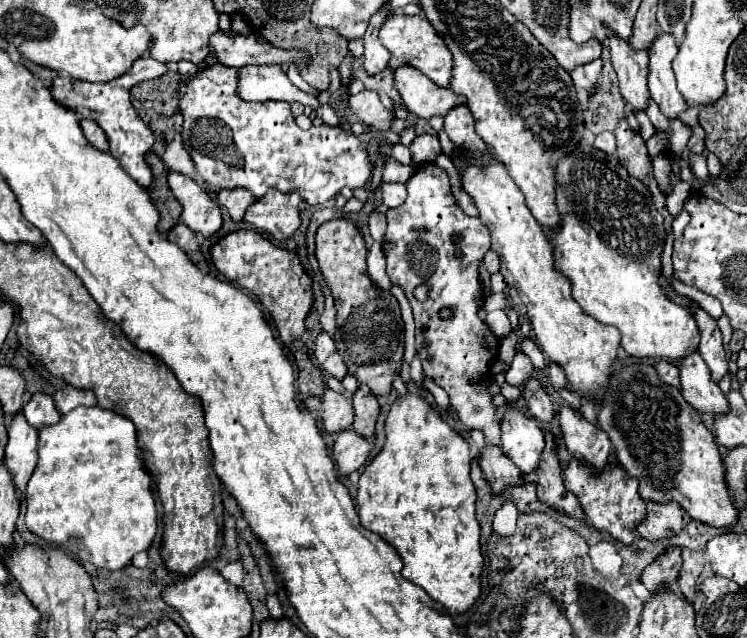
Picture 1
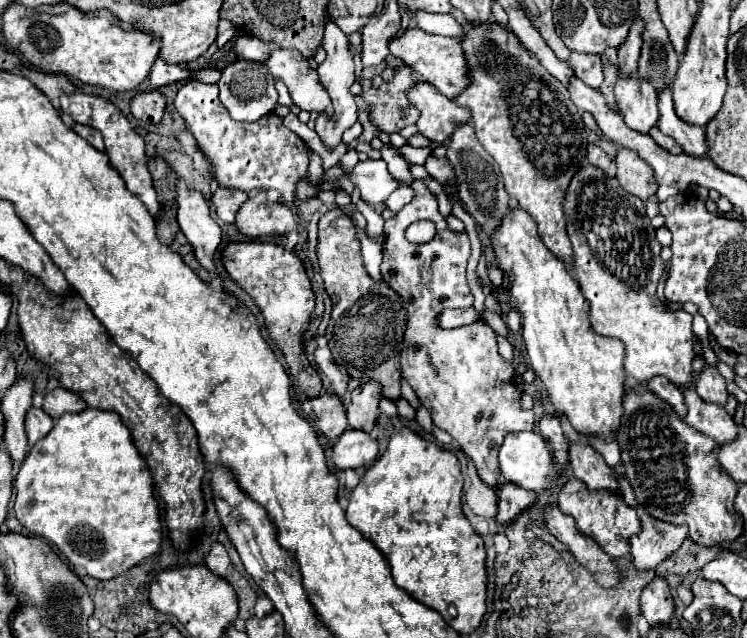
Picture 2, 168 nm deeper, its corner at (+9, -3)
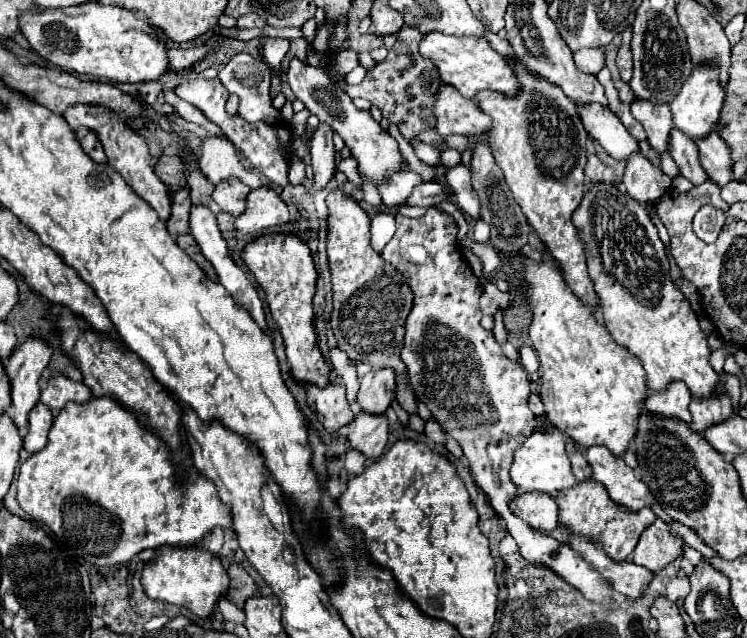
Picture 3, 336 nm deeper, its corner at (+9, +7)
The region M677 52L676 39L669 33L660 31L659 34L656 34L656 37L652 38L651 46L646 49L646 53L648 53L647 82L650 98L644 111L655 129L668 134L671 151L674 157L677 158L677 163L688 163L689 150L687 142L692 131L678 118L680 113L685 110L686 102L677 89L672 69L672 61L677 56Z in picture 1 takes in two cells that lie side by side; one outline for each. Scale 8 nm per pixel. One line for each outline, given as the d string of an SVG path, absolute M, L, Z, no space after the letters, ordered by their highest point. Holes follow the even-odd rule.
M662 31L652 38L651 46L646 49L650 98L656 101L663 114L670 118L678 118L686 107L684 97L677 89L672 69L672 61L677 52L675 37Z
M649 98L644 111L655 129L668 134L671 151L674 157L677 158L677 163L688 163L687 142L692 134L691 129L685 126L679 118L665 116L657 102L651 98Z

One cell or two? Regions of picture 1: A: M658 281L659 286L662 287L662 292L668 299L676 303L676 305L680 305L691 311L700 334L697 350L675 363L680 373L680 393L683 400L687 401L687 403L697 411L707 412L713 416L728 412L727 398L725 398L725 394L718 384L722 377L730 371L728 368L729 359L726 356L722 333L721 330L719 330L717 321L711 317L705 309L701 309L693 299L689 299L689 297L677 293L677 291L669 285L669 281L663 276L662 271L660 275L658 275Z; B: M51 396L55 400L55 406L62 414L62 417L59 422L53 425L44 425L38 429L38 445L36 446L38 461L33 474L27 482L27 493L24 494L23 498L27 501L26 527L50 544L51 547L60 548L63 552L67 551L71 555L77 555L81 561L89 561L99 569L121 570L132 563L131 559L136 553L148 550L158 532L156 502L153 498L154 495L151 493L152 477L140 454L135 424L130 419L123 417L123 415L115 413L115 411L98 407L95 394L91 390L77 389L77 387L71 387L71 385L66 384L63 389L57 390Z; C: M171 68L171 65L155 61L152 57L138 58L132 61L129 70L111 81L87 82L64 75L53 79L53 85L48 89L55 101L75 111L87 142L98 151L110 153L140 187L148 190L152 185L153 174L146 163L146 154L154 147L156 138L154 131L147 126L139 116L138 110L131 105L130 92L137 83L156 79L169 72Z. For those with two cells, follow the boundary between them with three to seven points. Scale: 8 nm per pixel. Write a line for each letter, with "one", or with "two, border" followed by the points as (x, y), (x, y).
A: two, border (698, 349), (698, 353), (704, 360), (710, 376), (718, 383)
B: two, border (97, 406), (82, 405), (62, 415)
C: two, border (79, 118), (89, 118), (102, 130), (107, 140), (108, 152)

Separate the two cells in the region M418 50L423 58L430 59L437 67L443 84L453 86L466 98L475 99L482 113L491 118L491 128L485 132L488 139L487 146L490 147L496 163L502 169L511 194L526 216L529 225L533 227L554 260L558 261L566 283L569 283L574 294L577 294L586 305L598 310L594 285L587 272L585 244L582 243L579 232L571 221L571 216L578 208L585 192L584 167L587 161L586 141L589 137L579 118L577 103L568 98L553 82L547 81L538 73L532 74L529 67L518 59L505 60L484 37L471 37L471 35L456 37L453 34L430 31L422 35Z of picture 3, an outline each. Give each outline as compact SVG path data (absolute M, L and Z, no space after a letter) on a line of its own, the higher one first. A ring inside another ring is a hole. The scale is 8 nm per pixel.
M430 31L422 35L418 50L423 58L430 59L437 67L443 84L453 86L466 98L475 99L476 93L482 90L496 90L507 97L513 97L520 92L521 83L518 83L517 75L513 74L507 60L498 54L484 37L456 37L453 34Z
M518 59L507 60L513 74L517 75L518 83L521 83L520 92L513 97L502 95L496 90L482 90L476 93L476 105L483 114L491 118L491 128L485 132L496 163L503 172L506 185L509 186L518 206L526 216L529 225L542 243L547 247L548 252L553 255L554 260L562 268L566 283L577 294L586 305L598 310L598 300L595 296L594 285L591 283L587 272L587 260L585 257L584 243L581 241L579 232L571 221L571 216L580 204L584 192L586 177L584 167L587 161L586 141L589 134L579 118L577 103L568 98L564 91L553 82L547 81L540 74L532 74L529 67Z

